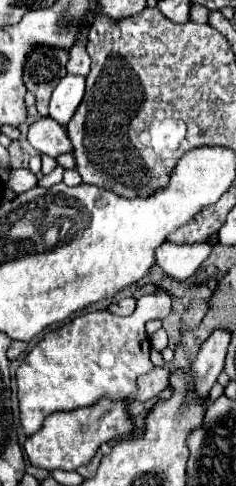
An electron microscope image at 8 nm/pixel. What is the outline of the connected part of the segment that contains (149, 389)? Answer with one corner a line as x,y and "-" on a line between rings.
155,367
147,375
139,377
139,381
137,381
139,391
137,391
135,399
147,401
147,399
155,397
157,393
161,393
163,389
167,389
167,385
169,385
169,369
167,367

